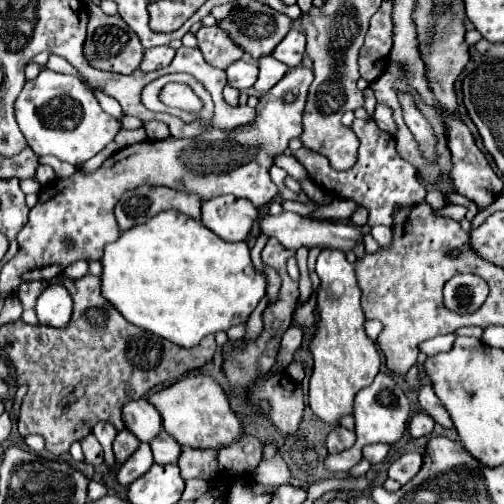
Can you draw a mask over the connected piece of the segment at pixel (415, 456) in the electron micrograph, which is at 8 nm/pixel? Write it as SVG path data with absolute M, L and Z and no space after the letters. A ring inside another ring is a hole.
M409 452L409 454L403 454L401 458L397 458L395 462L391 462L387 472L389 472L389 478L397 480L399 484L407 484L419 472L421 466L423 466L423 454Z

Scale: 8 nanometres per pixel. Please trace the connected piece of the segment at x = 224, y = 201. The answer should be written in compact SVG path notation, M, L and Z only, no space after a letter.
M219 196L203 202L201 222L227 242L241 242L259 218L259 210L245 198Z

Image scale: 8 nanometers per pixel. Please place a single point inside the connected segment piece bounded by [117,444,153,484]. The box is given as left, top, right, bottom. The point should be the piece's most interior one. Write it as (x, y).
(141, 461)

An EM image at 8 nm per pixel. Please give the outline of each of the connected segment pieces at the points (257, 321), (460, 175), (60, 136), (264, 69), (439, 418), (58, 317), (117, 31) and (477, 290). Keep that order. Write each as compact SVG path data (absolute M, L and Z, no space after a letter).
M267 294L260 300L259 304L255 308L255 310L251 313L246 322L246 335L244 337L245 340L252 340L259 336L263 329L263 319L262 314L263 310L268 305Z
M449 120L447 136L449 136L449 150L453 154L453 170L451 170L449 178L455 186L455 192L459 192L459 194L467 196L469 200L477 202L481 208L487 208L501 194L503 182L497 178L497 174L489 166L489 160L485 158L485 154L475 146L475 138L463 122Z
M45 68L35 80L27 80L15 100L15 120L37 156L55 156L69 164L81 164L101 152L117 132L121 120L103 112L95 94L77 76Z
M263 56L263 60L259 60L259 80L253 88L259 94L265 94L287 74L287 70L289 70L289 66L275 60L273 56Z
M421 386L419 388L419 404L421 408L441 426L445 428L453 428L453 422L451 422L451 416L447 414L447 410L443 408L441 400L435 396L435 390L431 386Z
M49 286L37 298L35 306L39 324L53 326L53 328L67 328L71 322L73 300L63 286Z
M97 4L89 6L89 32L85 40L85 58L99 70L119 72L119 74L131 74L139 68L143 58L143 46L139 42L139 36L119 18L119 16L107 16Z
M457 274L453 276L445 288L445 306L451 312L469 314L479 310L479 306L489 296L489 286L483 278L475 274Z

